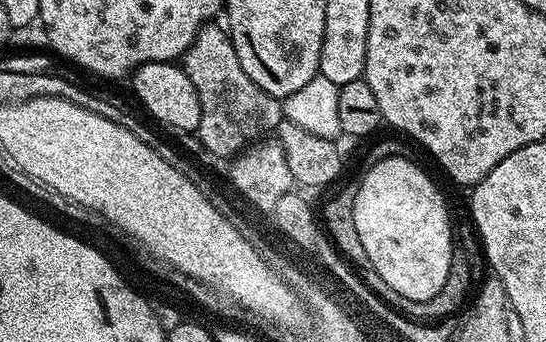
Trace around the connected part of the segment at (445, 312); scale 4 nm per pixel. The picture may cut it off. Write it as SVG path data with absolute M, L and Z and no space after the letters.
M350 185L350 187L344 188L339 195L332 196L323 205L322 213L320 209L321 226L342 258L352 265L354 271L361 276L367 289L382 299L399 316L405 317L407 320L417 321L439 321L457 316L457 311L460 310L459 312L461 312L467 306L472 295L472 287L470 291L470 263L466 260L466 255L462 249L455 250L452 257L452 269L448 273L448 281L444 281L444 289L440 289L440 293L436 293L436 297L432 297L428 301L408 301L408 297L400 297L400 293L396 293L396 289L388 289L388 284L380 277L380 273L376 273L376 269L372 269L372 261L368 261L368 253L364 253L364 245L360 245L360 237L356 233L357 192L357 186Z

